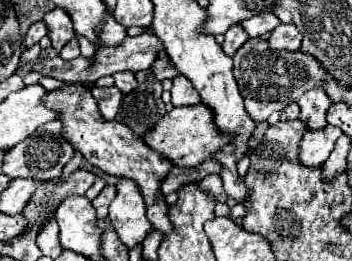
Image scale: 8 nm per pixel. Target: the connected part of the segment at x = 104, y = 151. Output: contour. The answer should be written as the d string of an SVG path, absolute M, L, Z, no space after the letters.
M65 85L61 89L49 91L41 103L47 109L57 111L57 119L63 123L63 137L73 145L75 151L79 151L87 163L101 169L107 175L113 175L117 179L131 179L139 187L145 207L147 207L147 219L155 229L161 233L169 233L169 217L167 217L167 203L165 197L159 191L161 181L167 177L167 173L173 169L165 157L159 157L149 149L137 135L131 133L131 129L119 121L105 121L97 109L97 101L93 101L91 91L85 85Z

